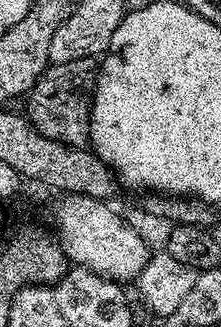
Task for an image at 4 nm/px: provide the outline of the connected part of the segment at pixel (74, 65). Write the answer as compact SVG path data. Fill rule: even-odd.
M95 58L62 61L48 66L40 80L32 86L27 96L26 118L33 129L68 147L81 149L89 146L90 121L92 120L92 95L96 92L98 63Z

